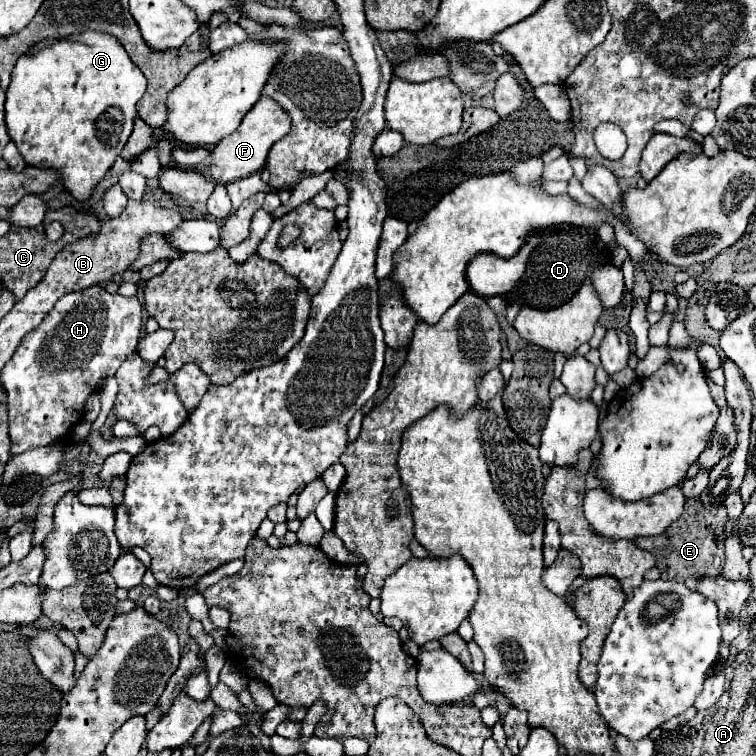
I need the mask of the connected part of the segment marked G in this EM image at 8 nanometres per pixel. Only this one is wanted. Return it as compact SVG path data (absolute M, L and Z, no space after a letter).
M82 32L58 42L40 42L32 46L12 70L12 82L6 90L8 134L28 166L58 170L62 186L74 198L86 200L120 156L120 150L132 132L136 102L144 96L144 90L144 74L128 58L120 42L104 32Z

